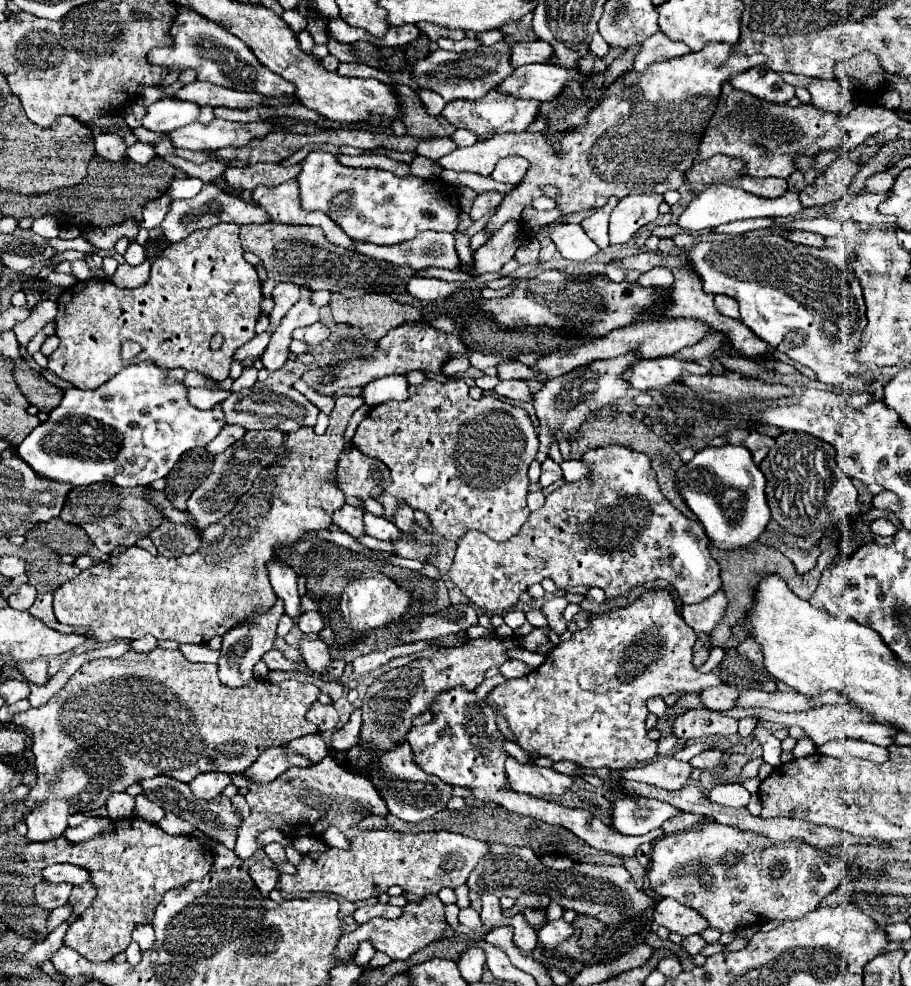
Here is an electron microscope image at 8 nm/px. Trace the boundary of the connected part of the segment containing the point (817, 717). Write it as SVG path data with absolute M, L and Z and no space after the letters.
M845 702L841 706L823 706L823 708L813 708L807 712L793 712L793 714L783 714L783 712L775 712L775 710L763 710L763 708L731 708L727 712L721 712L725 716L731 716L735 720L741 720L745 716L757 716L757 720L761 722L779 722L785 726L799 726L803 728L811 740L815 742L815 746L821 746L829 740L841 740L841 738L857 738L857 724L867 724L871 716L865 716L865 712L859 712L859 708L853 708L853 704Z

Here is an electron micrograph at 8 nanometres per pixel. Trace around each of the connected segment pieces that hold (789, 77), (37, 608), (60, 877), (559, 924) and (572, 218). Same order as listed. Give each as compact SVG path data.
M783 72L781 78L783 78L787 84L791 84L791 86L803 86L803 88L807 88L807 86L811 84L811 78L807 78L807 76L799 76L799 74Z
M47 592L47 594L37 594L37 600L35 600L35 604L31 606L29 612L31 612L35 618L43 620L43 624L47 624L49 628L53 628L53 630L57 630L57 632L67 632L67 634L77 632L77 628L73 628L73 626L63 626L63 624L57 622L57 618L55 618L55 614L53 614L51 602L53 602L53 594L49 594L49 592Z
M53 864L43 870L43 880L51 882L51 884L67 882L67 884L75 886L75 884L89 882L89 872L85 868L73 866L73 864Z
M551 920L547 922L539 932L537 932L537 946L545 952L555 954L557 946L565 940L569 940L571 936L579 936L581 930L575 928L573 924L565 922L565 920Z
M591 209L588 211L567 214L567 215L561 216L552 224L564 224L564 223L580 224L584 218L591 216L595 212L595 210L596 209Z

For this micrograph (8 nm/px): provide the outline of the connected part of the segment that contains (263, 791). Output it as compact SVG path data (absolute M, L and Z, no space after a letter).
M323 758L317 766L311 768L289 768L277 780L267 784L255 784L245 774L231 774L235 786L245 786L249 792L245 796L251 816L245 818L247 826L237 828L237 846L235 854L239 858L251 858L263 846L257 842L257 836L269 828L281 830L289 838L315 836L321 838L329 826L347 832L351 826L359 824L365 814L387 816L389 810L375 786L361 774L341 768L333 758Z

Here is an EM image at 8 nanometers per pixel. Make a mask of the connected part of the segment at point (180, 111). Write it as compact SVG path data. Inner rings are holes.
M164 95L161 100L149 106L143 118L143 126L159 134L169 134L171 130L191 124L199 116L199 110L201 108L193 102L183 102L183 100Z

